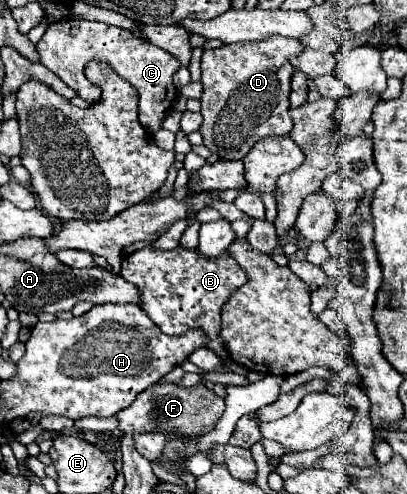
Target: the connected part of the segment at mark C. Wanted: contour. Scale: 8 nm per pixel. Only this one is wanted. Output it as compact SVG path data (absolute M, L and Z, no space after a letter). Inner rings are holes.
M63 19L47 27L45 35L37 43L37 51L39 51L41 63L47 69L59 75L69 87L79 91L79 97L91 103L97 103L101 99L101 87L91 83L85 77L85 65L89 61L107 63L117 75L121 75L137 89L139 101L141 101L141 125L149 133L161 127L161 119L165 111L171 109L175 103L177 89L173 85L173 75L181 67L181 61L177 61L177 57L169 57L165 49L135 37L127 29L107 25L107 23L97 23L97 21L85 21L85 19Z

